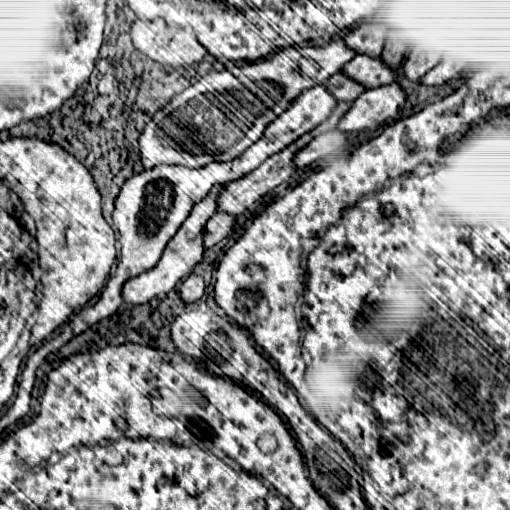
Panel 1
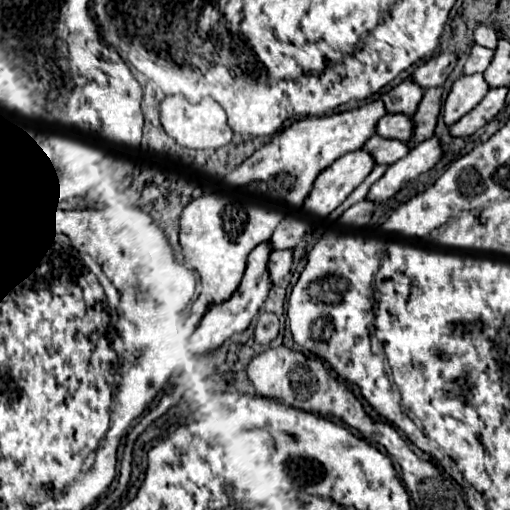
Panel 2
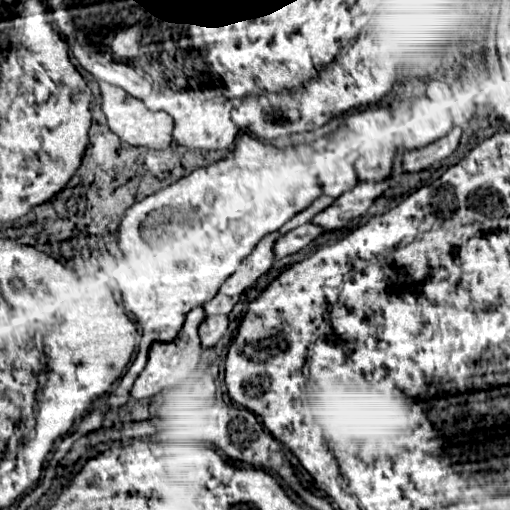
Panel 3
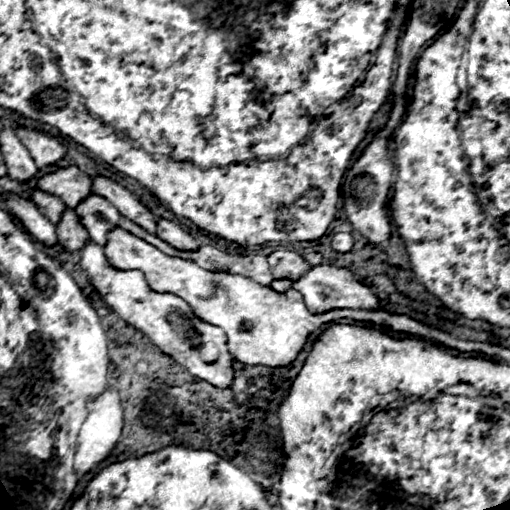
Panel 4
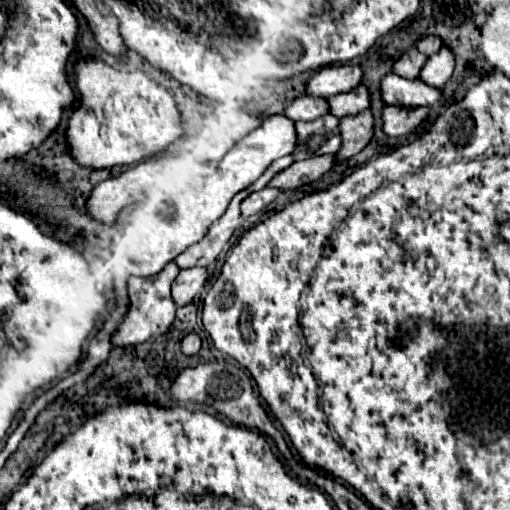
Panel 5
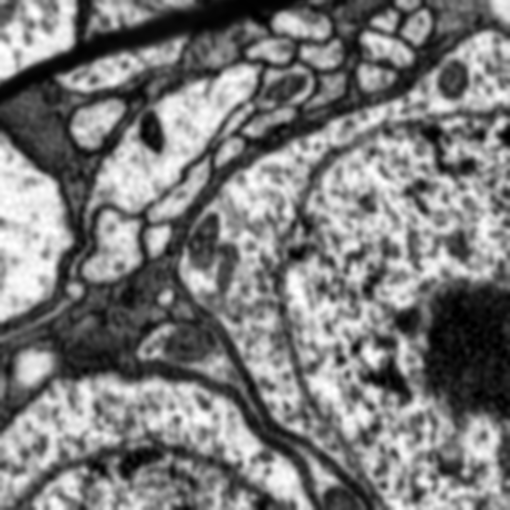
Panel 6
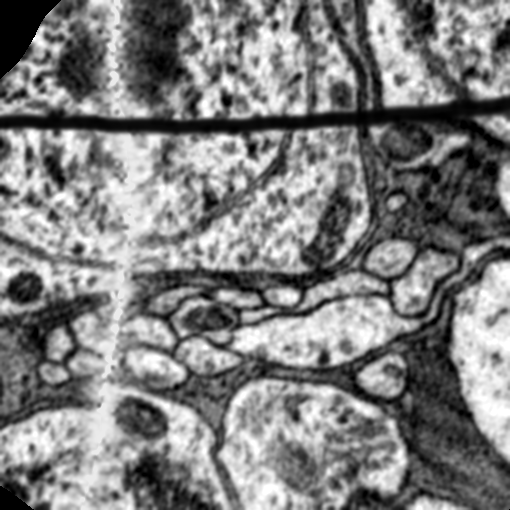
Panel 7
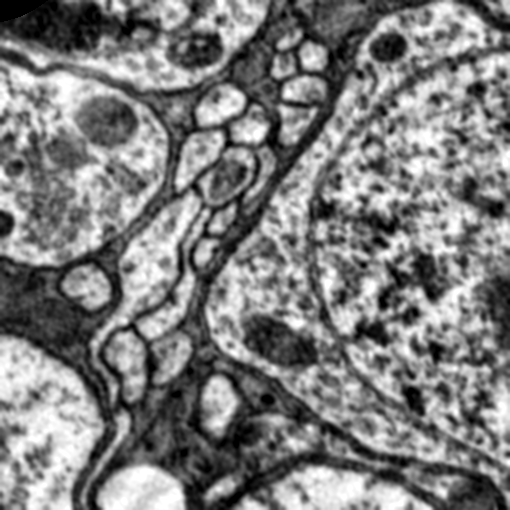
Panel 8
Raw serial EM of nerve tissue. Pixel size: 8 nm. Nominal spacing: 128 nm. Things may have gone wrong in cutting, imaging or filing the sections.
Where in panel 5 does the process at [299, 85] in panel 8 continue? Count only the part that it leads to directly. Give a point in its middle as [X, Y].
[395, 91]

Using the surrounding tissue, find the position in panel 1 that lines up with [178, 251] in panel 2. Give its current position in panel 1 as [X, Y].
[103, 214]

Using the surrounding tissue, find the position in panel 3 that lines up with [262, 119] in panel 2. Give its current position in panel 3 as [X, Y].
[216, 132]

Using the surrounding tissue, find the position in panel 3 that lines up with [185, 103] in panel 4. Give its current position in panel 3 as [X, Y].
[391, 313]

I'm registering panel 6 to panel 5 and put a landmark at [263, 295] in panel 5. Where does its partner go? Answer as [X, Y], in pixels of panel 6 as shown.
[246, 244]

